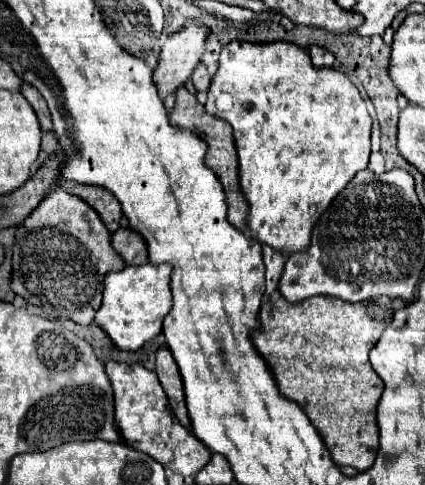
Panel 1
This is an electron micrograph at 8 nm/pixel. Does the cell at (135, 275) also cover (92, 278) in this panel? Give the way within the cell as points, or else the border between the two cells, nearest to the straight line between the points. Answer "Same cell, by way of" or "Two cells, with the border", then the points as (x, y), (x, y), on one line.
Two cells, with the border (94, 323), (95, 316), (102, 302), (105, 276), (109, 272), (123, 270), (126, 265)

